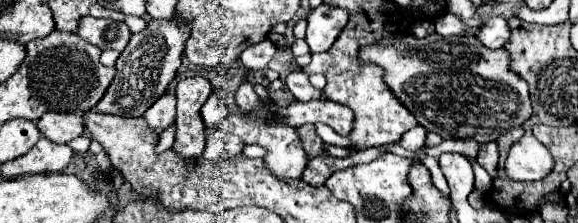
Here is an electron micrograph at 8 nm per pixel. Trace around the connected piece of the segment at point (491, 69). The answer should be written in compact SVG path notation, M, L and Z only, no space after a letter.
M431 33L431 37L425 39L417 39L413 35L395 37L395 41L381 41L371 49L363 49L359 57L361 61L375 61L375 65L383 65L383 69L387 69L391 89L395 89L395 95L403 101L403 105L415 113L419 125L427 131L439 133L443 139L475 141L477 145L483 145L495 141L515 125L523 125L533 113L529 85L511 71L511 57L507 49L489 49L473 35L453 35L445 39L439 33Z

